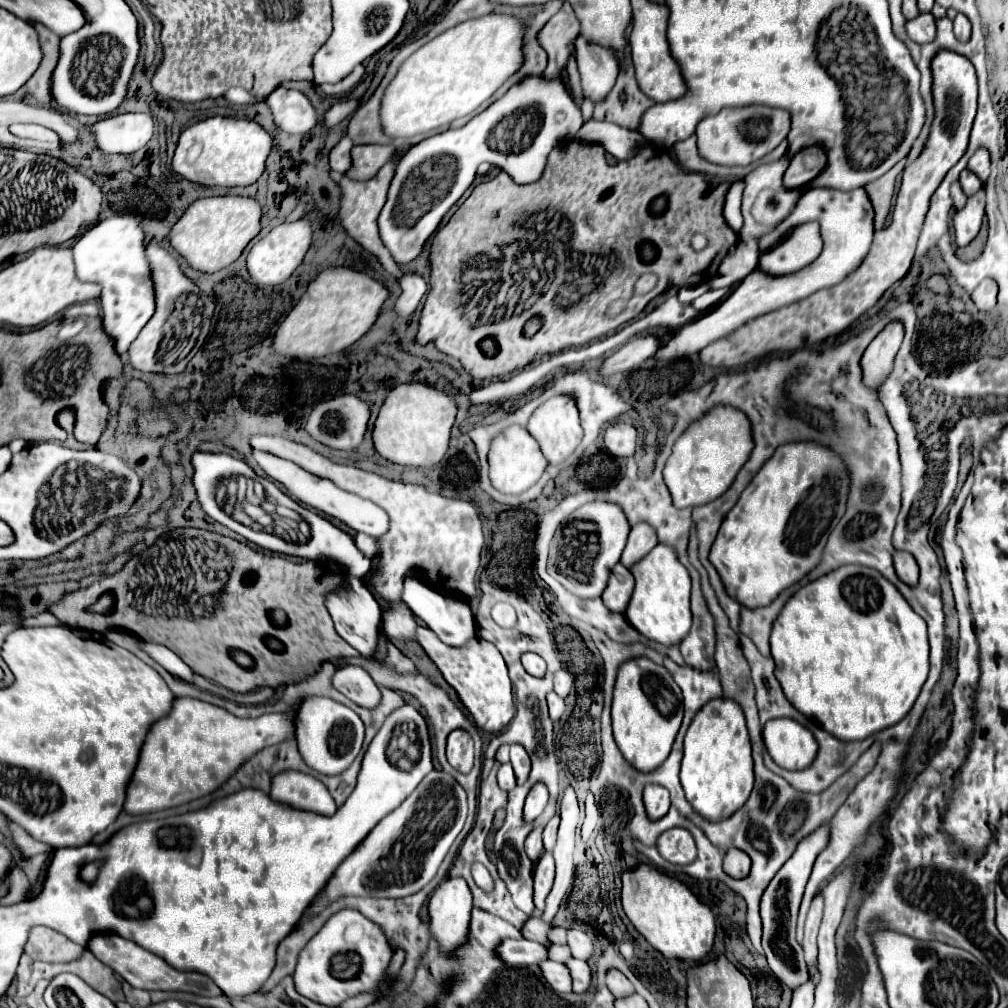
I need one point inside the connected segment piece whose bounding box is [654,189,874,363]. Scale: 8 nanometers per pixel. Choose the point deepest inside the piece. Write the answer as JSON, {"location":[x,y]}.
{"location":[846,220]}

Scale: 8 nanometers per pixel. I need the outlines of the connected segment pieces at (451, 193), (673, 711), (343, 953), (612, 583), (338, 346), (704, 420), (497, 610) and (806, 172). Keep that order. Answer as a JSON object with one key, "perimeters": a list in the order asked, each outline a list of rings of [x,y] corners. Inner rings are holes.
{"perimeters":[[[[528,77],[464,127],[442,131],[410,147],[396,165],[388,201],[378,217],[380,237],[394,261],[404,265],[420,255],[424,241],[436,231],[444,213],[458,201],[456,195],[462,195],[470,187],[480,163],[486,161],[500,167],[520,185],[536,183],[542,177],[548,153],[560,141],[572,139],[582,125],[582,113],[560,79],[544,81],[540,77]],[[434,195],[444,199],[440,203],[442,207],[432,207]]],[[[634,657],[620,665],[614,701],[612,701],[612,727],[614,739],[626,761],[638,771],[654,771],[670,753],[674,737],[682,723],[682,691],[674,683],[664,665],[648,657]]],[[[342,909],[334,913],[302,949],[294,971],[296,989],[316,1003],[340,1005],[358,993],[372,991],[384,979],[384,969],[392,953],[392,947],[376,923],[368,921],[356,909]]],[[[618,563],[610,573],[608,587],[602,593],[602,601],[610,611],[624,613],[632,597],[632,591],[634,591],[634,577],[628,567]]],[[[330,267],[308,285],[302,299],[280,323],[274,337],[274,349],[292,359],[316,359],[340,353],[374,325],[388,295],[382,283],[362,271],[352,267]]],[[[712,407],[712,411],[700,419],[696,419],[692,425],[686,427],[686,431],[676,439],[672,455],[666,461],[664,467],[664,479],[666,485],[672,493],[672,501],[678,509],[684,507],[696,507],[696,505],[704,505],[710,503],[714,499],[718,499],[736,479],[738,471],[742,469],[742,465],[748,461],[748,455],[752,453],[752,425],[748,423],[748,417],[744,415],[744,411],[736,411],[734,407]]],[[[496,603],[492,607],[492,619],[502,627],[514,627],[516,623],[516,611],[510,603]]],[[[806,147],[802,149],[788,165],[784,173],[784,187],[786,189],[800,189],[806,187],[826,165],[826,153],[822,147]]]]}

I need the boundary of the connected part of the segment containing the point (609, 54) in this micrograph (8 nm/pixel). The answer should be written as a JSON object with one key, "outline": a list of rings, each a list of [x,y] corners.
{"outline":[[[578,37],[574,45],[584,97],[590,97],[594,103],[602,101],[614,87],[620,71],[616,53],[602,45],[588,45],[582,37]]]}

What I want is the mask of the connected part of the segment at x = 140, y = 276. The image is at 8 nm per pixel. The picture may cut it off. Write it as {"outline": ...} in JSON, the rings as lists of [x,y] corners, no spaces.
{"outline":[[[116,215],[98,221],[76,241],[74,263],[80,281],[96,281],[102,287],[103,328],[114,339],[116,351],[124,355],[156,309],[154,283],[146,257],[142,227],[132,215]]]}

